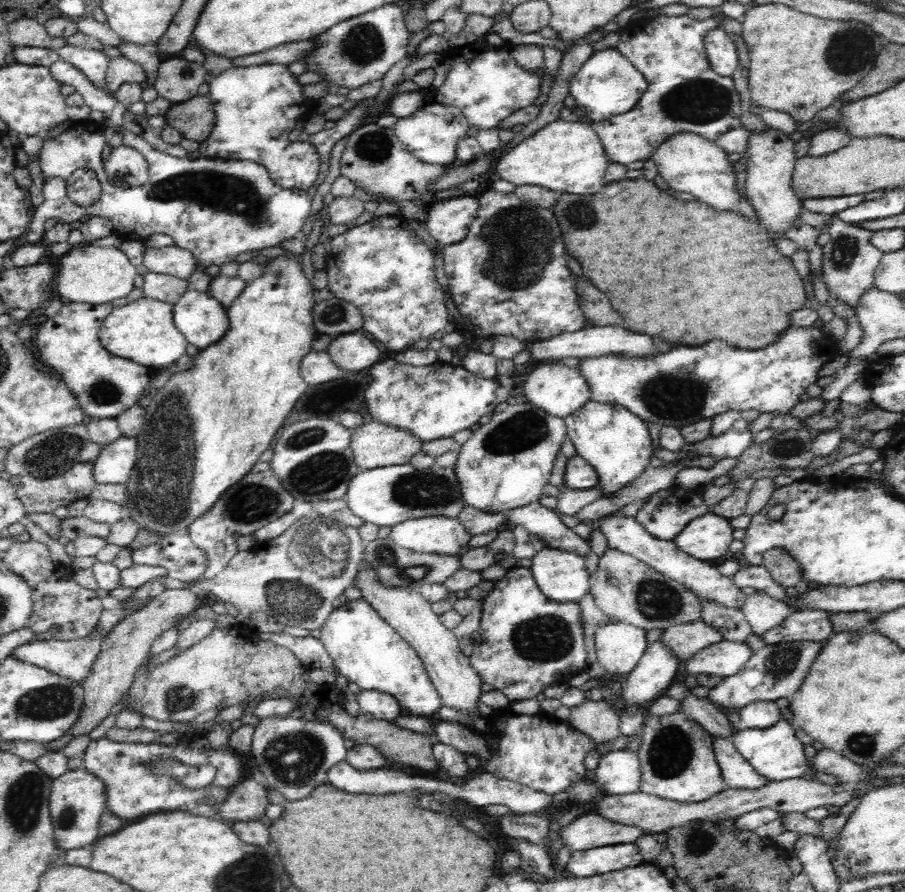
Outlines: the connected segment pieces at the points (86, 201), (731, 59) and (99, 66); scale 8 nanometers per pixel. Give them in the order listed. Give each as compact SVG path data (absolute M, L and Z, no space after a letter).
M90 168L74 170L66 183L67 196L82 207L92 206L101 196L101 183Z
M715 27L705 32L705 54L711 68L718 75L733 76L738 66L738 50L733 37L722 27Z
M62 46L56 50L59 60L78 68L99 90L106 93L106 72L111 60L103 51L89 50L74 46Z

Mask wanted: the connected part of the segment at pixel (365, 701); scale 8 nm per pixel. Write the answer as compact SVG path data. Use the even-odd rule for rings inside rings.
M361 690L357 694L360 712L383 721L392 721L406 711L391 695L379 690Z

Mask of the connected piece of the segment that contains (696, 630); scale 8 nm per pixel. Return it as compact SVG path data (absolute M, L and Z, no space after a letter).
M700 619L668 627L660 634L660 639L675 651L679 659L686 661L706 646L724 640L724 637L720 631Z

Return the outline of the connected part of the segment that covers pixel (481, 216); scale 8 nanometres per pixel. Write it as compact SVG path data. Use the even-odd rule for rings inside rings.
M492 188L484 192L479 198L479 209L477 210L476 218L470 225L467 237L459 243L441 247L444 258L444 270L447 274L449 290L452 294L453 301L460 311L462 321L464 324L464 332L472 334L473 337L489 338L497 335L512 335L525 342L525 344L550 338L557 334L564 334L568 332L579 332L583 330L588 324L587 318L584 317L583 310L580 308L577 290L575 287L575 280L570 274L570 268L566 264L564 254L564 240L562 240L562 230L554 218L554 214L550 212L549 208L538 208L528 202L524 202L516 197L513 193L505 194L502 192L495 192Z

